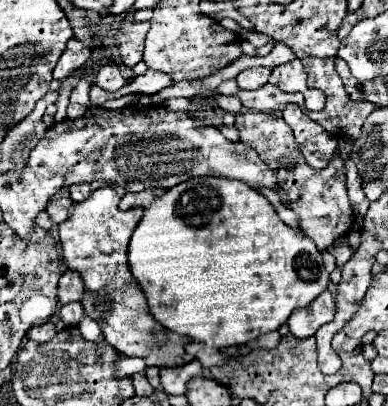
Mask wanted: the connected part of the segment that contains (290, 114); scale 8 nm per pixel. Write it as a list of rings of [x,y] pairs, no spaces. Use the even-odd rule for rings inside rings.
[[[287,104],[281,116],[293,128],[295,142],[305,162],[311,168],[325,168],[329,158],[337,150],[337,138],[333,138],[333,134],[329,134],[325,128],[317,126],[317,122],[311,120],[295,104]]]

